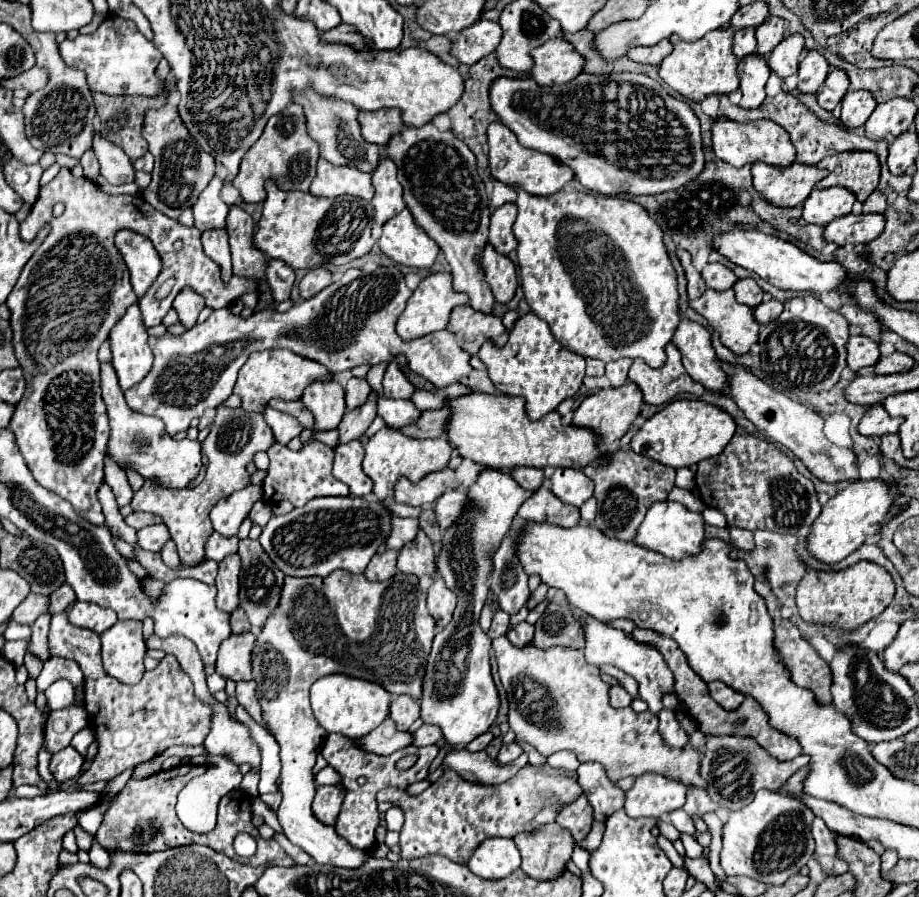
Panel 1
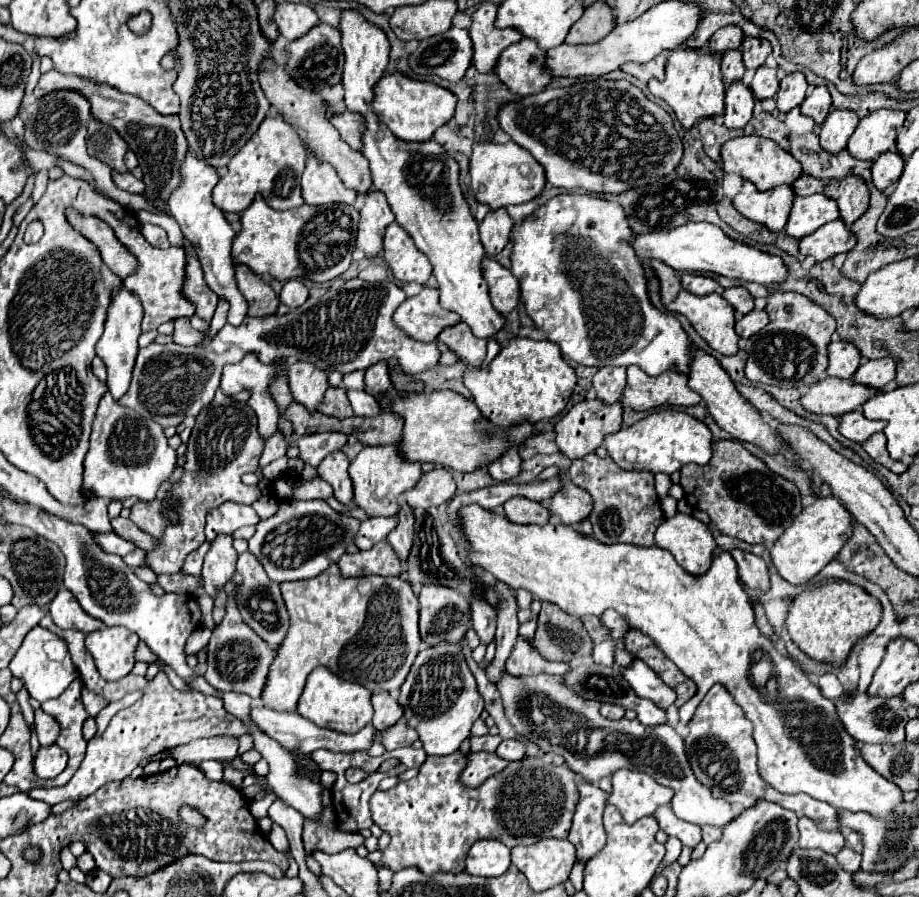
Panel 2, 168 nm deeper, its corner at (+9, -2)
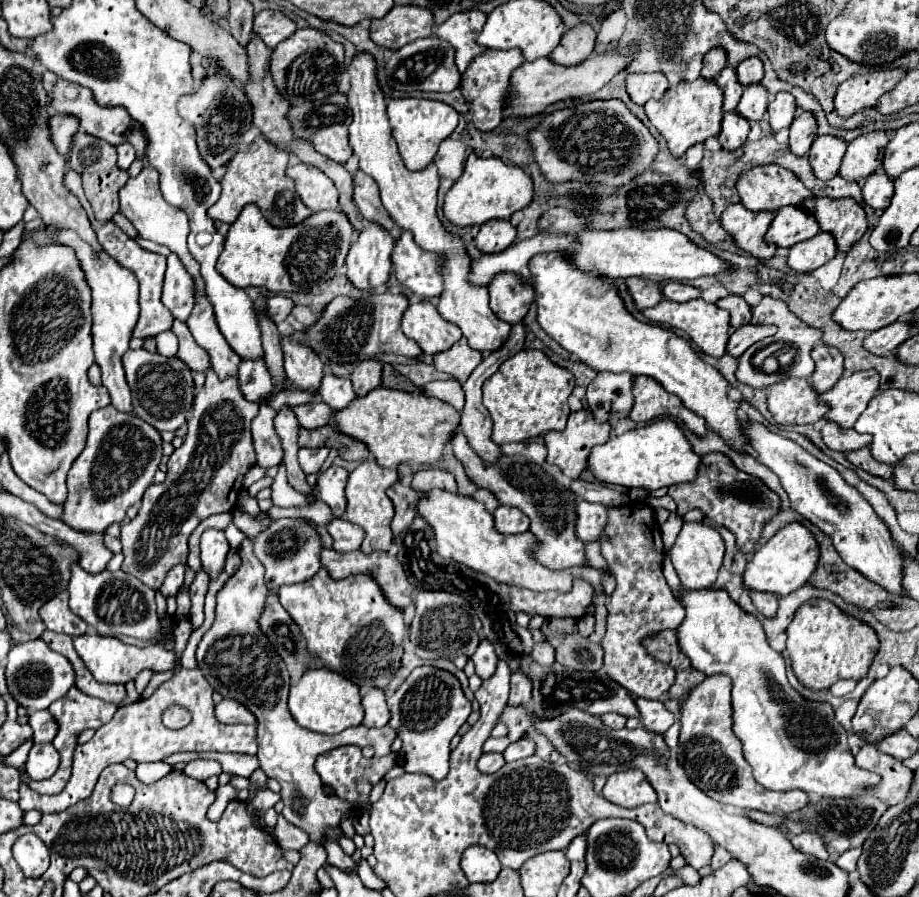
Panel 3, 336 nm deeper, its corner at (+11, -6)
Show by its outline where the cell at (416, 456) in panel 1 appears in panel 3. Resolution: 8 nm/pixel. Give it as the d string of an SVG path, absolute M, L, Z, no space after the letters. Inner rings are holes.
M366 460L362 462L348 478L348 486L346 486L346 498L348 498L348 508L344 518L356 526L360 526L364 530L364 540L360 544L360 552L388 552L390 544L392 544L392 530L390 530L390 520L394 516L394 506L390 504L390 498L386 496L386 488L390 488L394 484L394 480L398 480L398 472L396 468L382 468L378 466L374 460Z

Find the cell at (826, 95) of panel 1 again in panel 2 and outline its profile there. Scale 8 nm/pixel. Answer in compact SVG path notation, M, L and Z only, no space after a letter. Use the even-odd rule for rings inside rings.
M816 86L810 96L806 96L806 100L802 102L802 114L814 118L816 124L822 124L824 118L828 116L830 112L830 106L832 106L832 96L828 92L826 86Z

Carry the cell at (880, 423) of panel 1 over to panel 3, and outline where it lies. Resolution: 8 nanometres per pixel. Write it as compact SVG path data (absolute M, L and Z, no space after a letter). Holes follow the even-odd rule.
M826 422L822 426L822 440L824 444L830 448L830 450L836 450L836 452L852 452L852 450L860 450L864 446L870 444L870 436L866 434L858 434L854 430L844 430L844 428L838 428L838 424L830 424Z

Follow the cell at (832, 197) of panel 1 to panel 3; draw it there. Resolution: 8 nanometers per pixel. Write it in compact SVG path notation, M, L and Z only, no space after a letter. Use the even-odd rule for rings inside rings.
M782 208L776 212L768 232L764 234L764 242L772 242L780 248L790 248L816 234L818 224L814 224L814 216L802 208Z

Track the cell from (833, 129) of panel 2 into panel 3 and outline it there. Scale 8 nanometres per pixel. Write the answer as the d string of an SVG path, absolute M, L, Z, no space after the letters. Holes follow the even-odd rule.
M818 136L808 152L808 162L818 180L830 180L838 174L846 142L836 136Z

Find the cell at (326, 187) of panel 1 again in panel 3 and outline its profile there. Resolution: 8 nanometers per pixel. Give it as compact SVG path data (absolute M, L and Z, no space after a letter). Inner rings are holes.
M300 162L296 166L286 168L286 176L290 176L294 180L300 200L312 212L338 208L338 192L334 188L334 184L330 184L330 178L322 176L322 172L318 172L318 168Z

